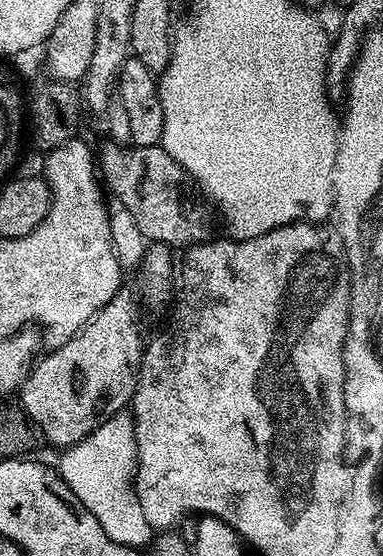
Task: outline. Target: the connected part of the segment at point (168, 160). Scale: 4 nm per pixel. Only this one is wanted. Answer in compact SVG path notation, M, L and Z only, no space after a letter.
M110 139L105 140L100 151L98 149L98 171L107 192L118 199L121 208L130 212L147 242L186 249L209 238L208 211L190 197L184 200L187 176L164 147L159 144L123 147Z

